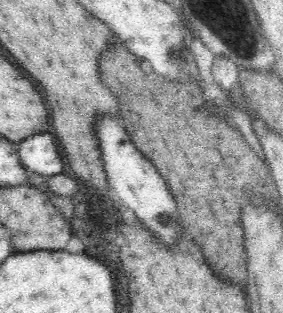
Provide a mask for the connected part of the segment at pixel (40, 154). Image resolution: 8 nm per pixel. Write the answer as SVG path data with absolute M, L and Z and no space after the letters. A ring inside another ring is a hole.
M38 133L18 142L18 155L26 169L50 177L62 174L64 161L50 133Z

